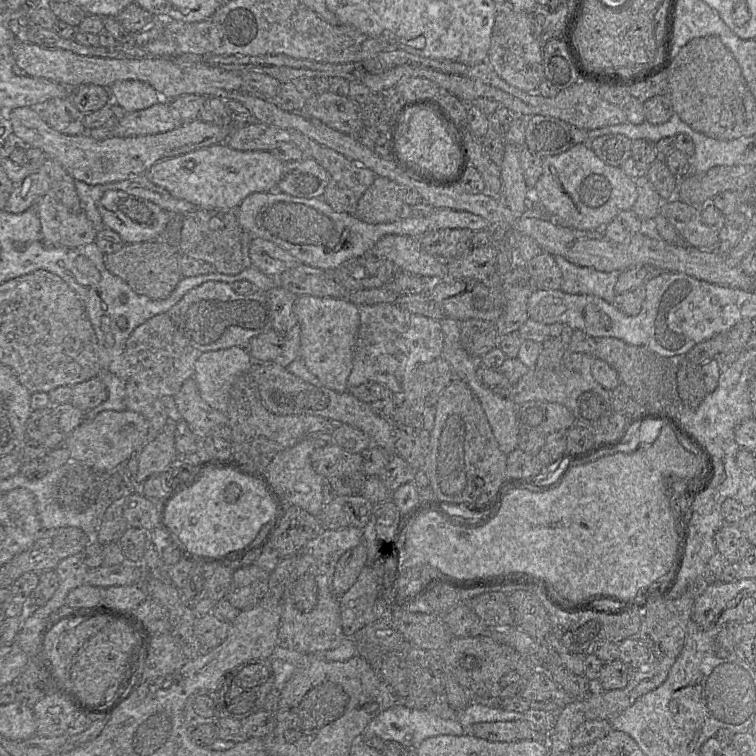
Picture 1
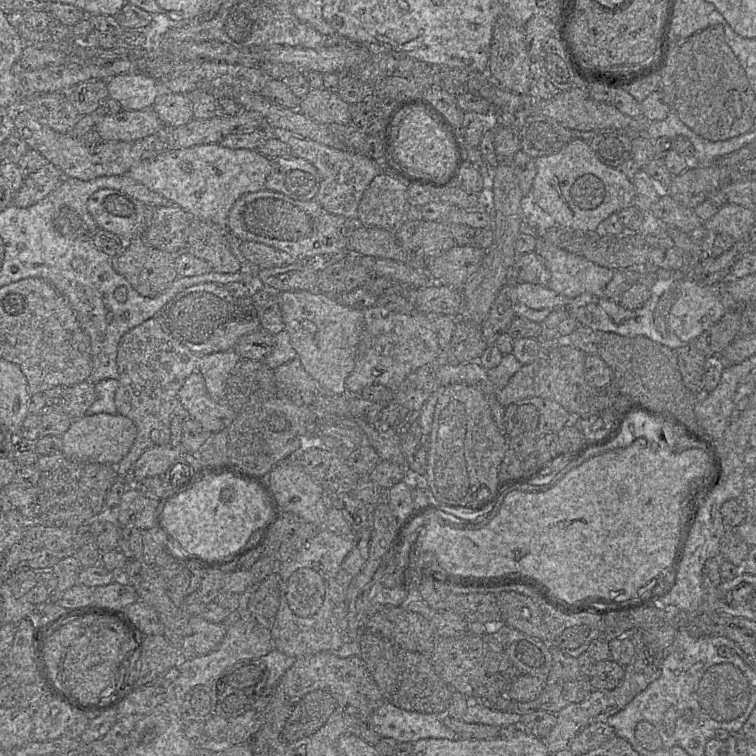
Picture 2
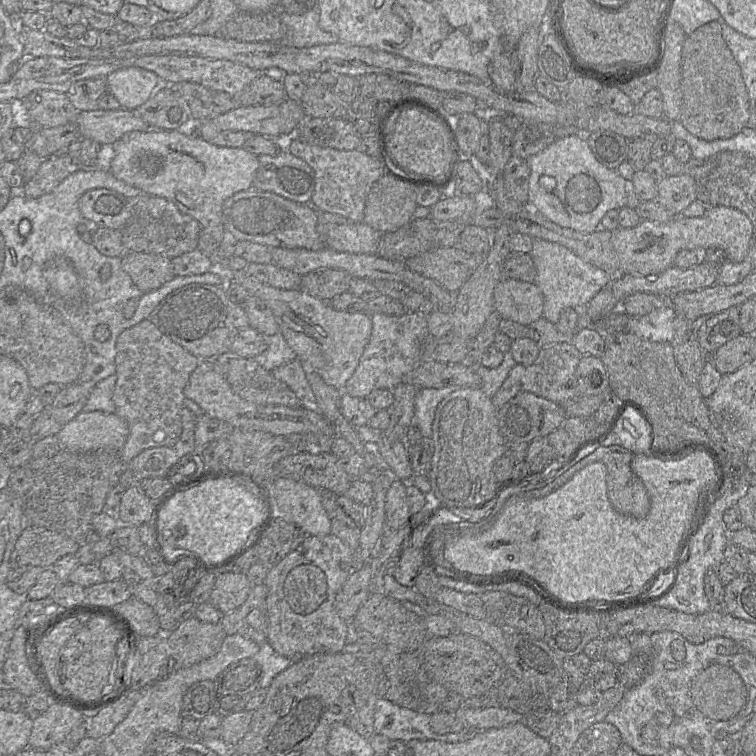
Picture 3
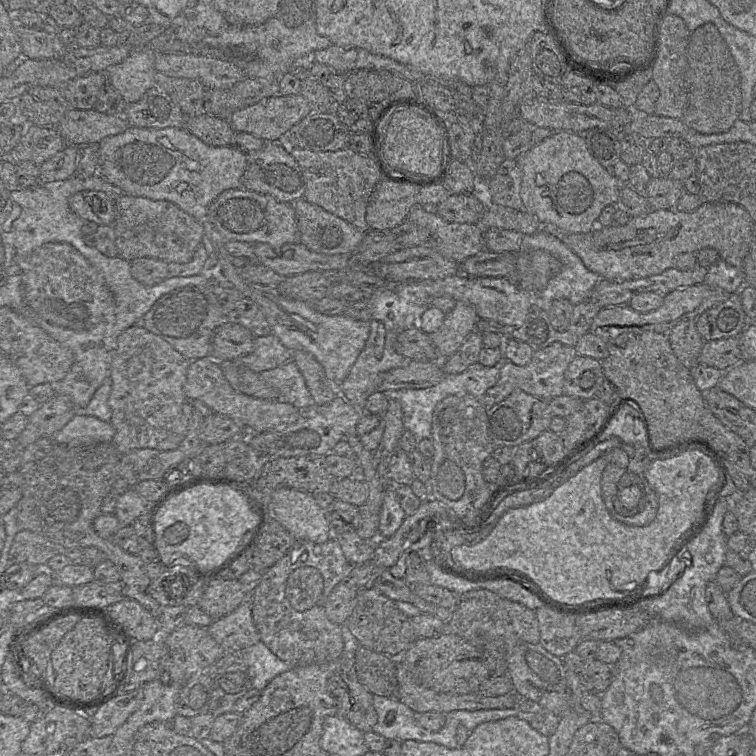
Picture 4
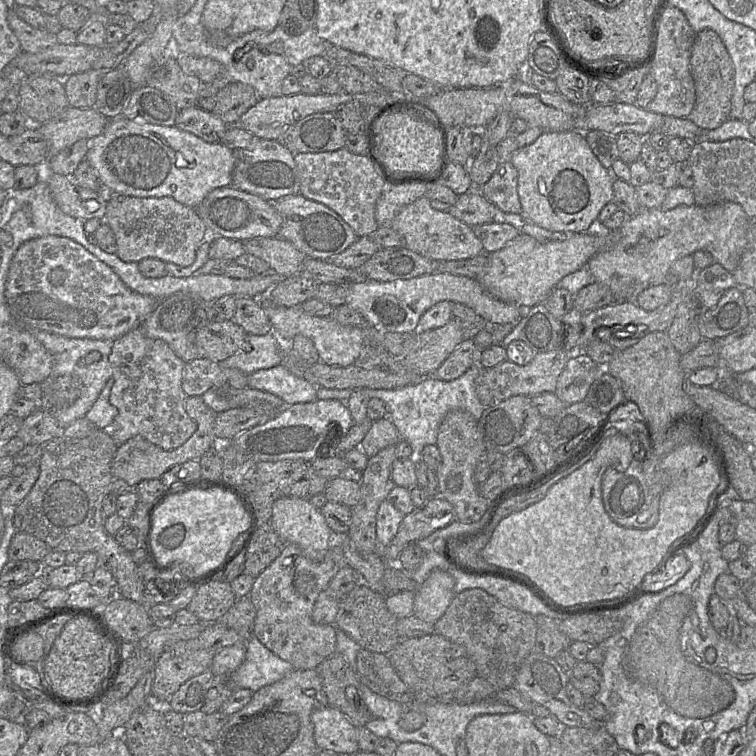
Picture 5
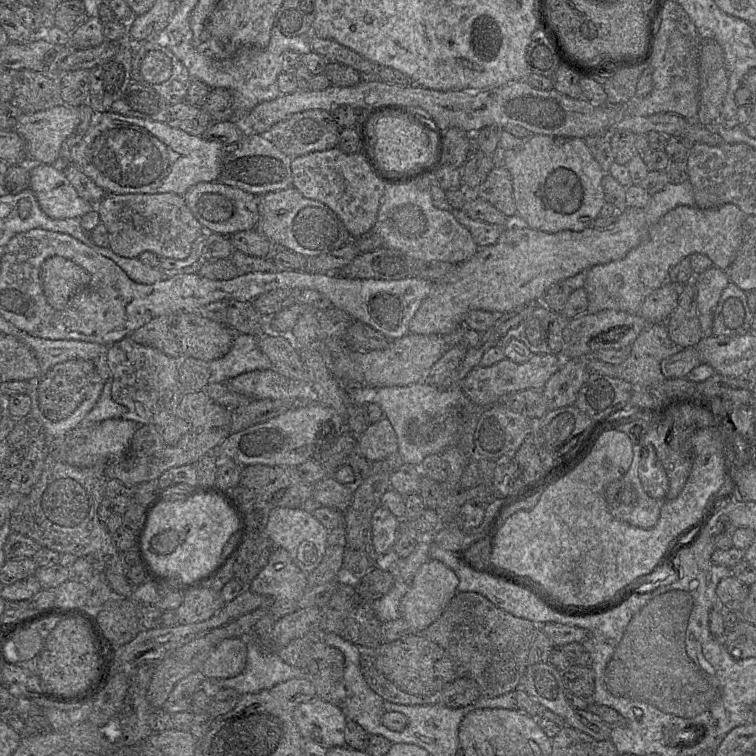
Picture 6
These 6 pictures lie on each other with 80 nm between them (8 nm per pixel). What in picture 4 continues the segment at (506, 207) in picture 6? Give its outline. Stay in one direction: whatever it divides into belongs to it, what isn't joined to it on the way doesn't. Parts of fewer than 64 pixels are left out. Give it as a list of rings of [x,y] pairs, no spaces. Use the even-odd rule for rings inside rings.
[[[506,158],[496,174],[488,180],[493,202],[514,209],[523,209],[524,204],[520,196],[522,177],[523,172],[516,159]]]

